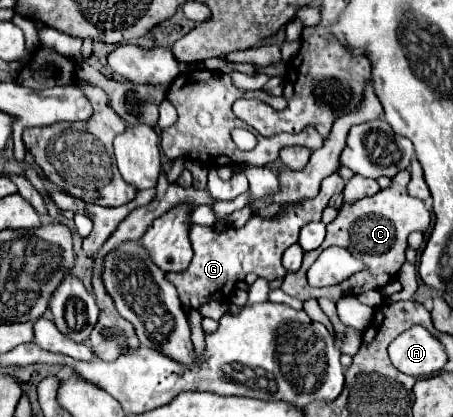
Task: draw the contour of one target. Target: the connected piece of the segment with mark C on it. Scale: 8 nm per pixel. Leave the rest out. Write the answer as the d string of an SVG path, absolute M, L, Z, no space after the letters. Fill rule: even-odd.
M403 170L391 180L389 188L379 190L375 196L363 198L361 202L355 202L353 206L341 206L339 216L327 224L327 236L323 244L303 256L303 266L297 272L287 272L281 290L287 292L289 296L307 302L311 298L331 298L339 300L343 296L357 296L367 290L379 290L391 278L399 272L399 268L405 264L405 250L407 250L407 236L411 232L427 232L431 224L431 212L425 208L425 204L417 198L411 198L407 194L407 184L409 184L409 172ZM329 246L341 246L349 250L355 258L359 258L365 264L365 270L361 270L347 278L341 284L335 284L331 288L313 288L307 282L307 270L309 266L319 258L319 254L329 248Z

